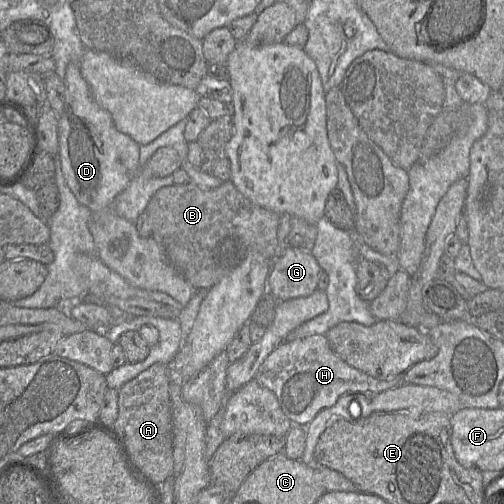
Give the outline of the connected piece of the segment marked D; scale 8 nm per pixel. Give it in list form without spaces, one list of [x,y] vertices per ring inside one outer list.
[[[79,61],[68,64],[64,82],[66,103],[63,112],[58,115],[58,154],[69,188],[92,213],[89,230],[96,255],[130,284],[164,292],[186,306],[196,290],[173,266],[163,247],[152,236],[141,237],[135,223],[117,216],[110,208],[115,197],[126,189],[140,170],[140,145],[120,132],[111,114],[95,101],[81,74]]]

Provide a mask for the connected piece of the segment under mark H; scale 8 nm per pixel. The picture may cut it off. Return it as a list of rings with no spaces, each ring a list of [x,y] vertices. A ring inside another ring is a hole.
[[[324,335],[284,341],[260,365],[254,380],[275,394],[282,411],[293,425],[301,426],[307,426],[318,413],[333,406],[344,394],[378,394],[405,384],[402,375],[387,380],[377,380],[348,365],[333,351]]]

